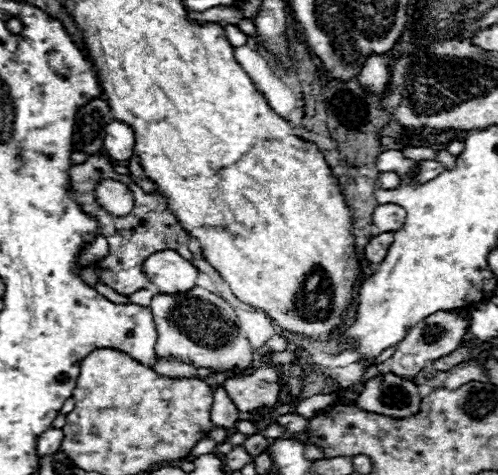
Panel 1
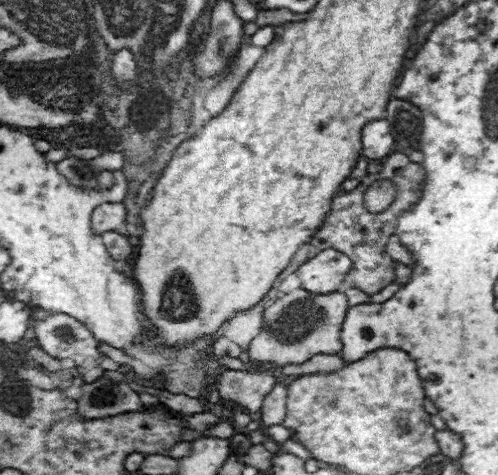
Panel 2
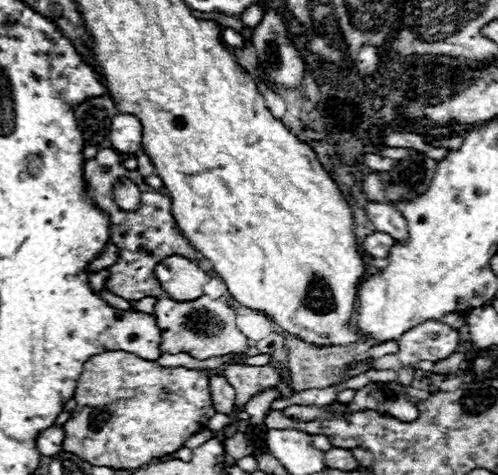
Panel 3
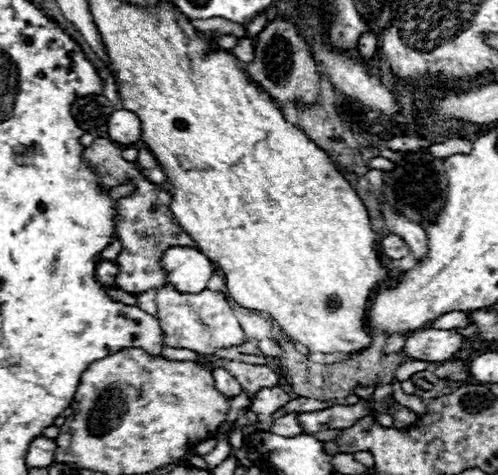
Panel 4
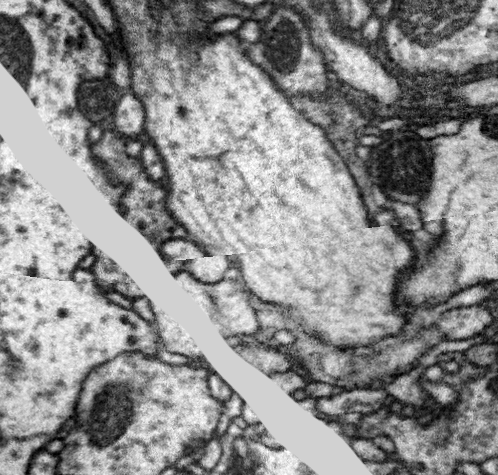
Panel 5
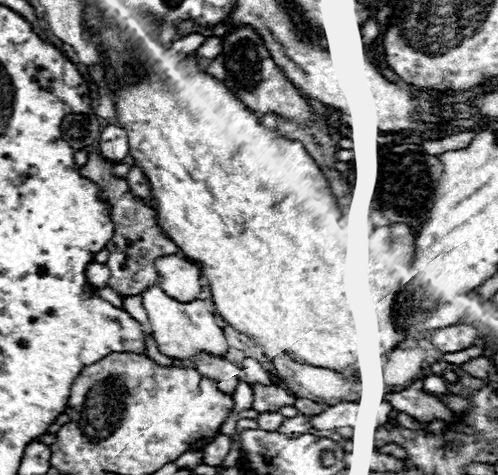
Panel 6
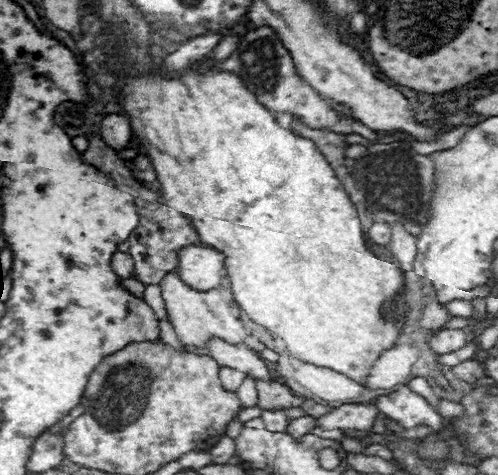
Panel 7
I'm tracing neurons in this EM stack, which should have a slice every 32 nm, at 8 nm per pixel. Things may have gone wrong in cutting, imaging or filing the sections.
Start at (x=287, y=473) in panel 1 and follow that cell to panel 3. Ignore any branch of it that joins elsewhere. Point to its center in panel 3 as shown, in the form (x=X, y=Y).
(x=294, y=449)

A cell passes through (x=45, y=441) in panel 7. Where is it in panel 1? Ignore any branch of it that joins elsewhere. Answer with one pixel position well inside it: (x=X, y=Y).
(x=48, y=444)

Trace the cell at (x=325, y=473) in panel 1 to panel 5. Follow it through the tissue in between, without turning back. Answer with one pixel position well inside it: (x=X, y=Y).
(x=367, y=449)

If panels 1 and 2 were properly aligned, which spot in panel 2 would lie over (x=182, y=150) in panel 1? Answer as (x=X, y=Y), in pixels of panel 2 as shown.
(x=315, y=150)

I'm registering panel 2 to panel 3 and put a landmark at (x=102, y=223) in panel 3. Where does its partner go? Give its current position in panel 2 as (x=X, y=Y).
(x=400, y=219)

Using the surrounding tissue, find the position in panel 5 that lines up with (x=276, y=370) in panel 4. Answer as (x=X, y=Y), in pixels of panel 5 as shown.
(x=292, y=358)

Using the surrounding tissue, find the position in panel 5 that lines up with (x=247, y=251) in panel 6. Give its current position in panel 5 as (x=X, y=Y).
(x=258, y=228)

